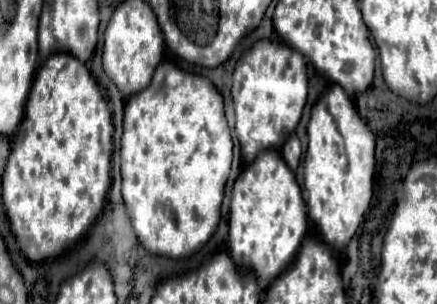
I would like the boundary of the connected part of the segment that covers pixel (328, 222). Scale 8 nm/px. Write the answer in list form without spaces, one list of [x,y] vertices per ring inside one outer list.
[[[332,84],[326,92],[318,98],[312,108],[312,116],[308,122],[308,152],[304,156],[304,188],[306,188],[306,204],[308,214],[318,226],[320,236],[328,242],[334,250],[342,250],[354,232],[358,230],[362,216],[370,208],[372,200],[372,182],[374,182],[374,166],[376,166],[376,136],[372,134],[368,122],[360,116],[354,98],[350,98],[344,88]]]

